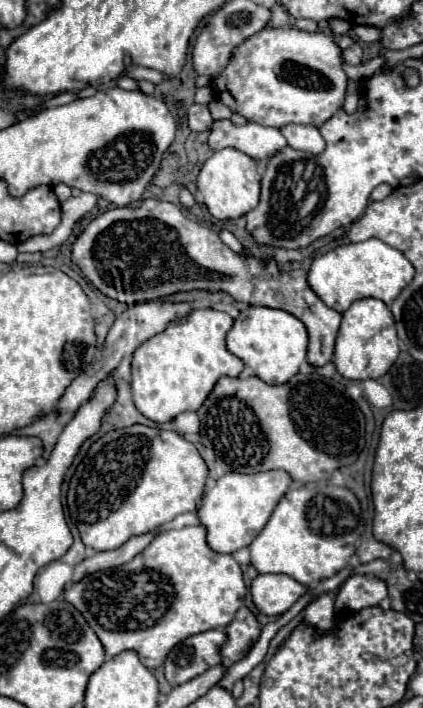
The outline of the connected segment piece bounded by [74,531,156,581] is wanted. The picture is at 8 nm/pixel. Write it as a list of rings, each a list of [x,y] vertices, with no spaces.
[[[154,531],[144,533],[144,535],[138,535],[138,537],[130,537],[130,541],[126,541],[126,543],[124,543],[122,547],[118,547],[118,549],[102,551],[102,553],[96,553],[94,557],[84,559],[82,563],[78,563],[78,565],[74,567],[74,581],[80,581],[80,579],[86,577],[88,573],[96,573],[96,571],[110,569],[110,567],[118,567],[118,565],[124,565],[124,563],[132,561],[154,537],[156,537]]]

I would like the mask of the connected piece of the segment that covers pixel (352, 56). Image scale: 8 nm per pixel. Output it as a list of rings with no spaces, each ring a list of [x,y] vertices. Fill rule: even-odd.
[[[354,43],[352,47],[344,49],[344,59],[346,59],[346,63],[350,63],[350,65],[362,63],[362,49],[360,49],[360,45]]]

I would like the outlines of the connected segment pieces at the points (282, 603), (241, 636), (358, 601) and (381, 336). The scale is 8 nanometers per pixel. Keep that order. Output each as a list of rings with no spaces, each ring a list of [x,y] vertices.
[[[258,575],[250,587],[254,607],[264,615],[282,615],[306,591],[306,585],[288,575]]]
[[[240,607],[236,617],[226,625],[226,645],[222,645],[220,655],[232,663],[240,661],[260,635],[260,625],[250,609]]]
[[[352,575],[340,587],[336,595],[336,611],[338,613],[354,613],[358,609],[378,605],[388,597],[386,583],[378,577],[368,575]]]
[[[360,299],[350,305],[346,313],[342,313],[340,333],[336,337],[336,351],[334,351],[334,365],[336,371],[354,381],[366,379],[380,379],[396,361],[400,353],[400,341],[396,335],[394,315],[380,299]]]

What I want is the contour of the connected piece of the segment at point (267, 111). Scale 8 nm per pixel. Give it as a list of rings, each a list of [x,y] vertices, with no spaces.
[[[266,27],[234,49],[228,67],[214,79],[214,93],[232,111],[260,125],[282,127],[288,123],[304,123],[320,127],[344,103],[348,77],[340,65],[340,53],[342,49],[334,43],[330,35],[298,31],[296,27]]]

